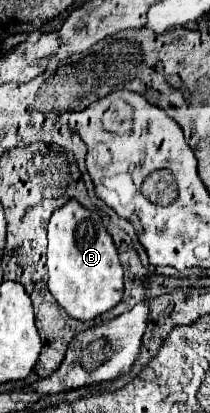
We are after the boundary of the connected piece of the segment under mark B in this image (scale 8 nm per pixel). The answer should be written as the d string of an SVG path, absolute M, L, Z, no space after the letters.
M76 200L66 202L62 208L56 208L48 222L48 288L56 302L76 320L92 320L98 314L114 308L124 290L122 282L122 266L118 262L118 250L112 242L112 236L106 232L102 218L86 208L82 208Z

